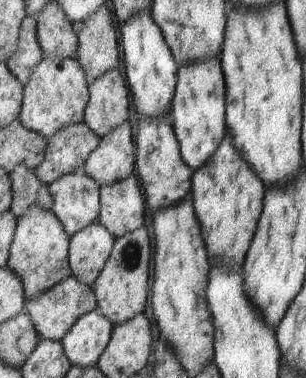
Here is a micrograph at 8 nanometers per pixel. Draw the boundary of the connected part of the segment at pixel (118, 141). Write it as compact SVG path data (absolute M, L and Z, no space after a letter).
M130 122L101 139L101 145L90 154L84 169L102 187L126 180L135 173L137 154Z

